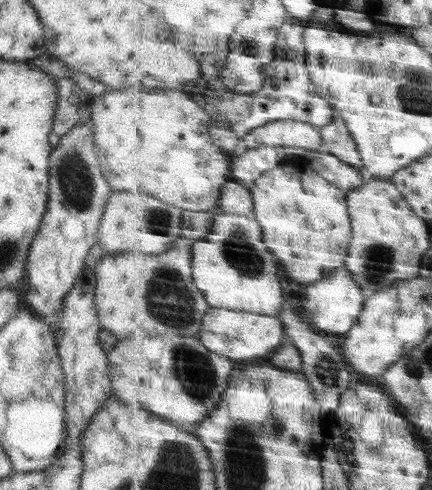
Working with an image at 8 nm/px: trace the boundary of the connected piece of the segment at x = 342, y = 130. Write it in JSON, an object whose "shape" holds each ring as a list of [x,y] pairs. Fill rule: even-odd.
{"shape":[[[336,110],[334,120],[322,127],[322,135],[325,141],[324,150],[364,171],[366,165],[359,152],[358,143],[354,140],[348,123],[339,110]]]}

